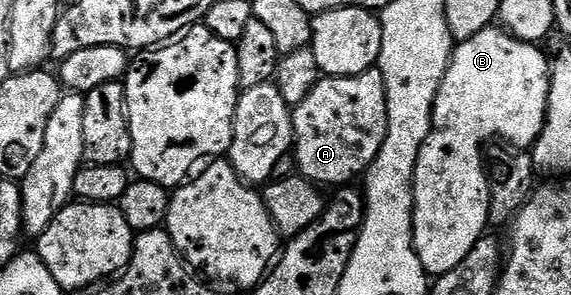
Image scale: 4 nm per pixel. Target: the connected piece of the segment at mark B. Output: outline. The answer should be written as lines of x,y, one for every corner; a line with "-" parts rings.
490,27
479,31
471,39
460,42
454,48
453,58
449,61
447,75
443,75
443,83
437,92
437,98
433,104
433,129
427,135
423,147
419,151
419,163
415,167
415,179
413,180
413,246
419,255
419,263
423,263
426,273
430,275
440,275
451,271
451,267
459,267
463,259
467,259
467,251
479,243
479,239
486,236
487,226
489,225
489,179
487,169
481,166
481,144
489,141
498,133
505,141
510,141
513,145
525,145
532,147
538,135
545,126
545,112
549,106
549,75
551,72
551,61
547,56
540,53
536,44
521,41
512,33
501,27

